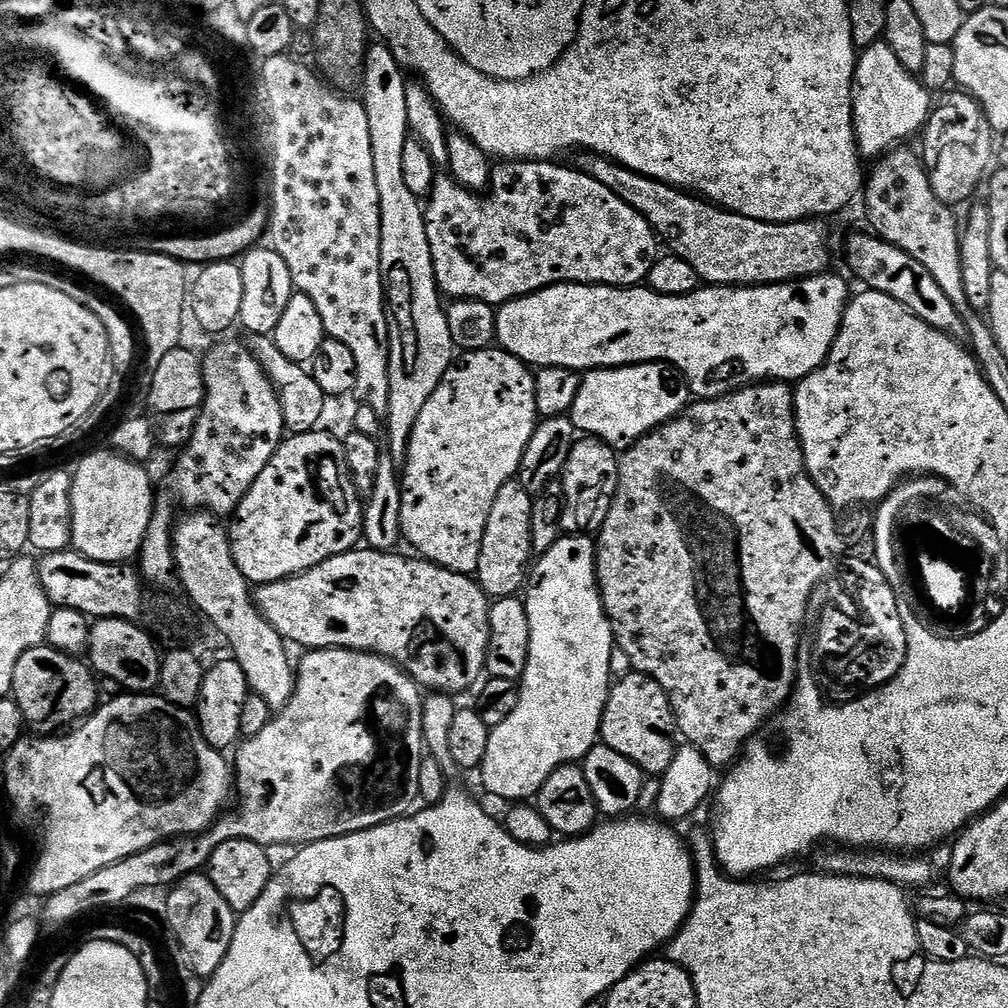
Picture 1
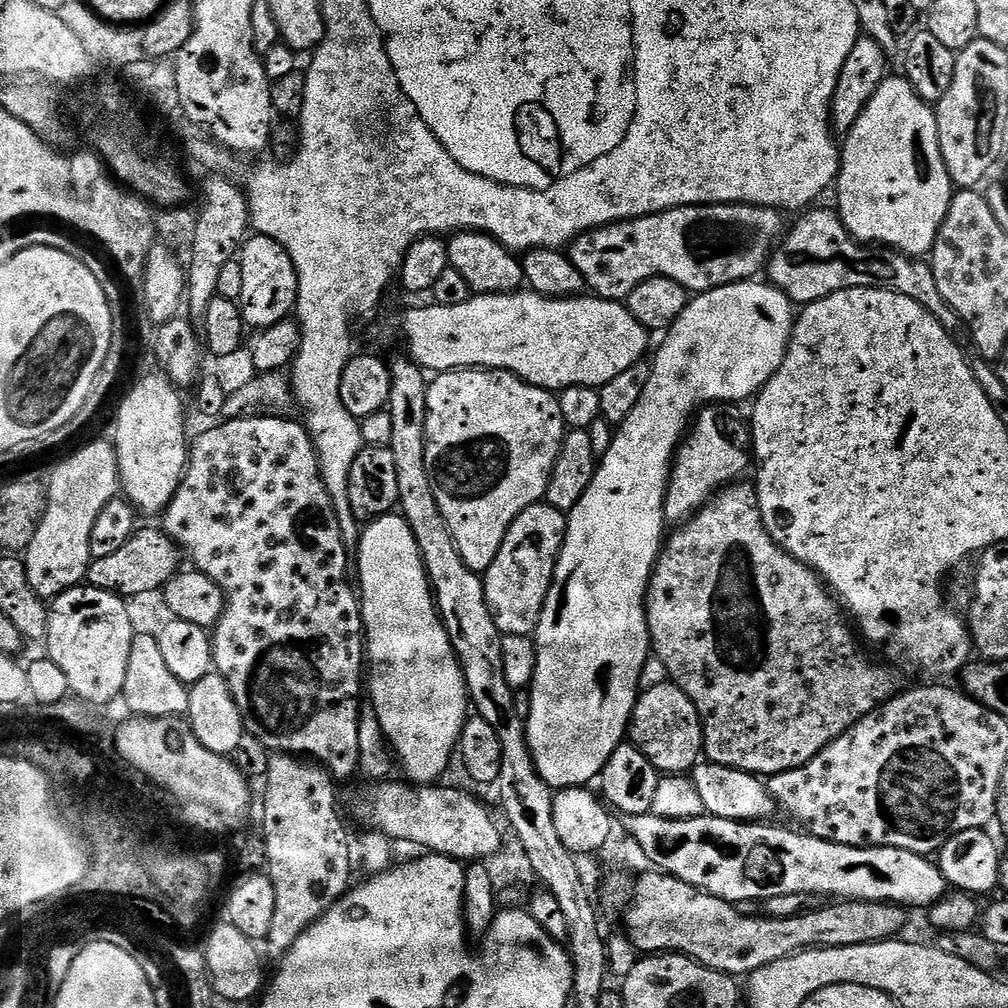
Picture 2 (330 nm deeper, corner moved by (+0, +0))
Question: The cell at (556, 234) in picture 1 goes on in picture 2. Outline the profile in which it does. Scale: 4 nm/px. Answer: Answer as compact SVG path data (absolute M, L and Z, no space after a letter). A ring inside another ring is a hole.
M691 204L583 232L572 241L570 258L584 275L585 285L601 300L627 301L634 286L655 276L670 278L688 289L689 293L699 294L720 288L723 284L759 277L759 272L761 275L765 271L769 258L786 235L784 220L785 213L778 208L756 208L752 204Z

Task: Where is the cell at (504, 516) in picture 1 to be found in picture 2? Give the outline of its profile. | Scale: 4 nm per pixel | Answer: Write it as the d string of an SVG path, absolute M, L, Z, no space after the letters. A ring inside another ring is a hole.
M547 502L522 510L506 530L502 546L482 574L486 606L501 636L532 636L542 618L546 598L554 578L556 563L566 538L568 517Z

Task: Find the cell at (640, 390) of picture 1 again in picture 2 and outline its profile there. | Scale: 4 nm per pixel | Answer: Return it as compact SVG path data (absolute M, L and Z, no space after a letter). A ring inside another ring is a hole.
M705 406L697 411L694 423L689 427L681 445L676 450L672 462L672 477L668 480L668 493L664 503L664 518L669 525L679 526L696 515L721 488L739 481L740 476L747 470L748 464L753 463L752 434L747 423L744 424L736 416L731 416L729 409L724 406Z

